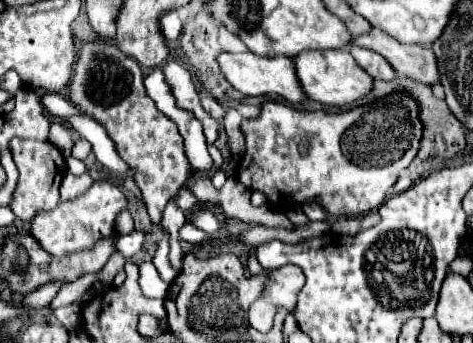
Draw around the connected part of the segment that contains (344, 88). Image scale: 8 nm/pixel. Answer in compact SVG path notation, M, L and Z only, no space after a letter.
M306 49L300 55L292 57L292 61L304 95L324 105L332 105L332 107L354 105L372 87L372 77L366 75L366 71L362 71L354 63L354 59L348 55L346 49Z

